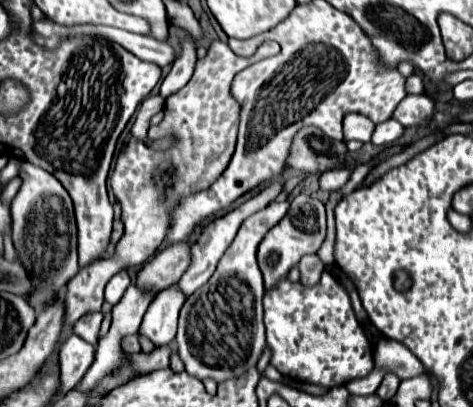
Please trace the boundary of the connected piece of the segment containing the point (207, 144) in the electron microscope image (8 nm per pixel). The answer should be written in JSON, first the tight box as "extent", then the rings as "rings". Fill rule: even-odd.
{"extent":[66,40,280,326],"rings":[[[214,40],[208,48],[206,58],[196,62],[192,80],[178,94],[170,96],[164,106],[164,118],[158,126],[150,126],[148,138],[160,140],[164,136],[174,136],[176,142],[168,150],[152,150],[146,142],[130,138],[128,144],[118,154],[114,174],[110,178],[112,192],[122,206],[122,224],[124,234],[116,244],[116,250],[110,258],[92,262],[92,266],[80,268],[78,274],[68,282],[66,294],[66,326],[82,318],[86,312],[100,310],[104,302],[106,282],[128,266],[144,264],[166,238],[168,216],[174,204],[182,198],[210,188],[210,184],[226,170],[238,134],[240,106],[230,94],[232,78],[246,66],[260,62],[262,58],[276,56],[280,46],[264,42],[250,58],[242,58],[230,50],[226,42]]]}

